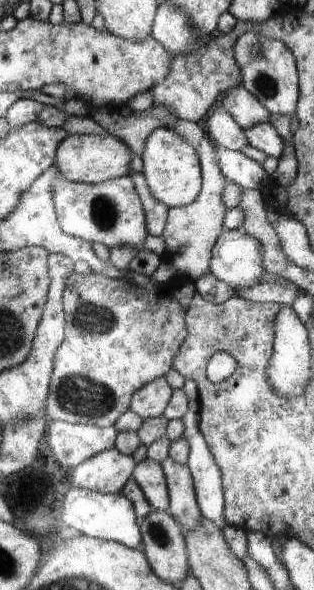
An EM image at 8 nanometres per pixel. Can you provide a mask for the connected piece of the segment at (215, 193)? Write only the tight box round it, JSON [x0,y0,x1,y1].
[162,120,229,282]

